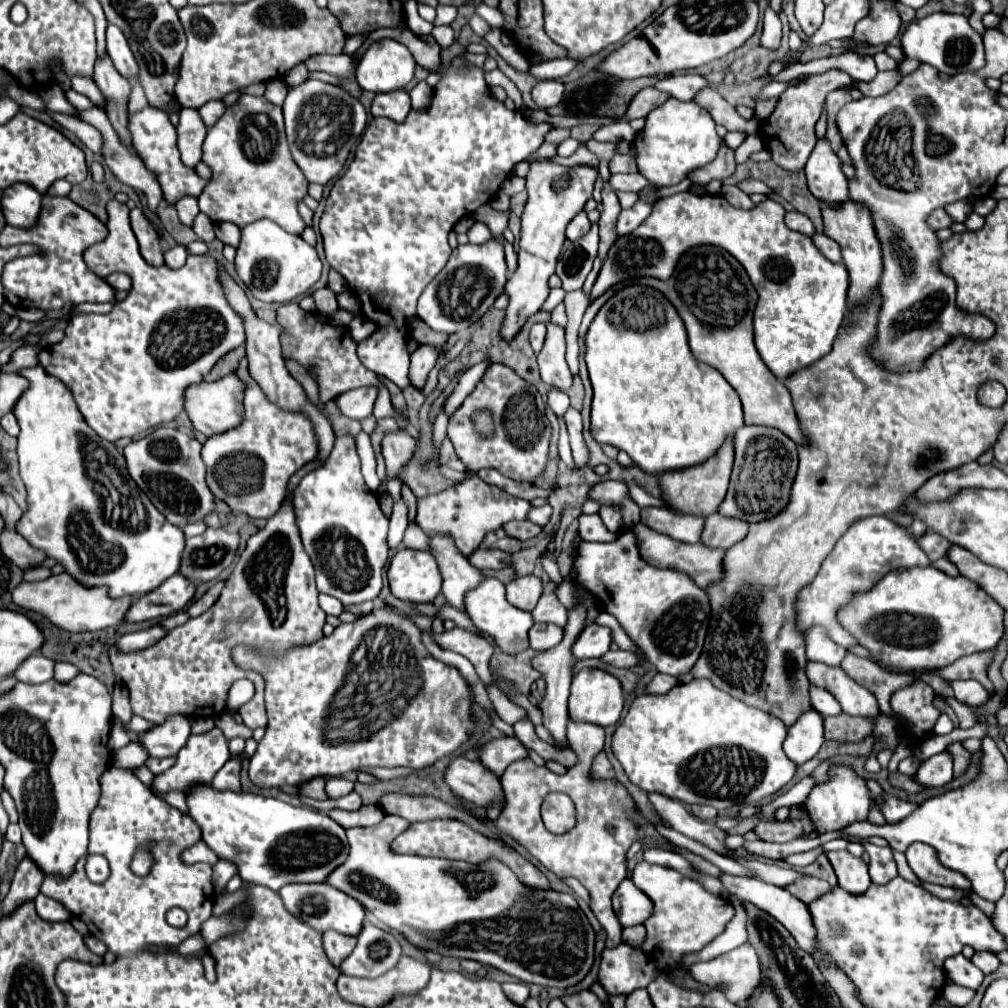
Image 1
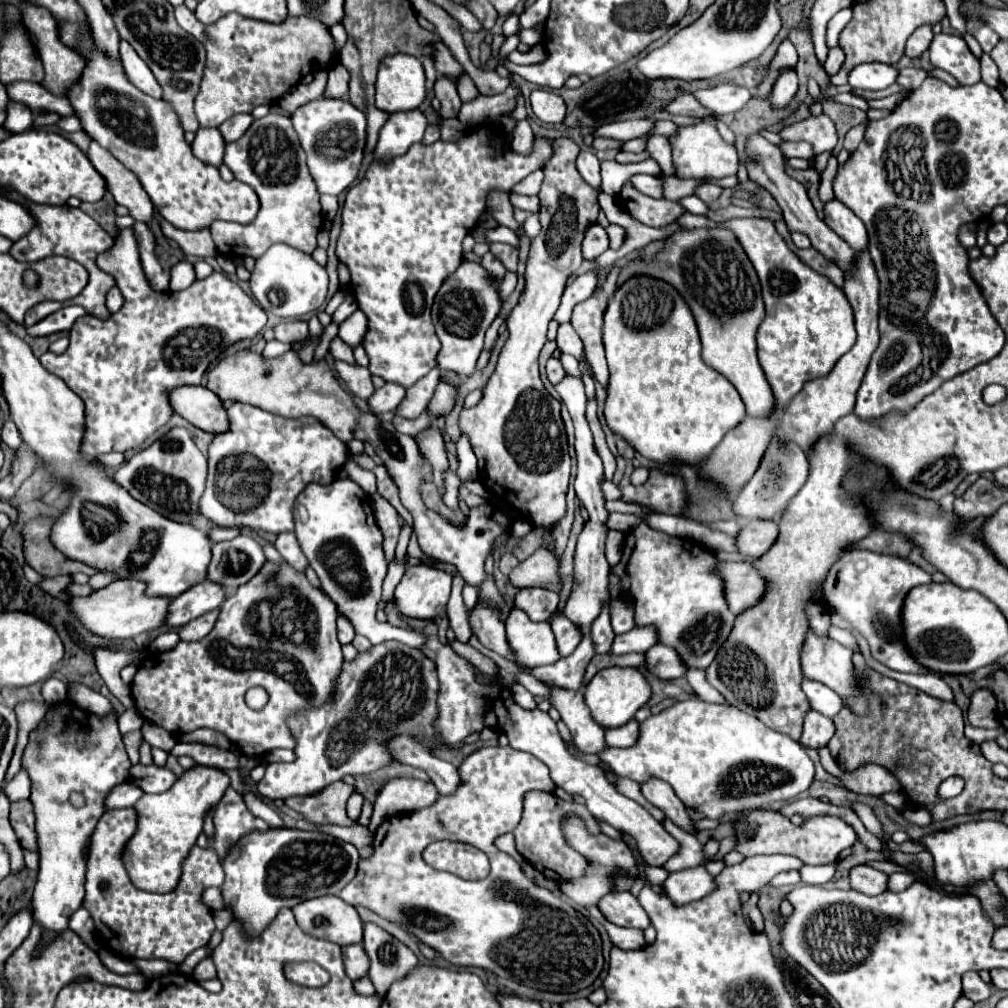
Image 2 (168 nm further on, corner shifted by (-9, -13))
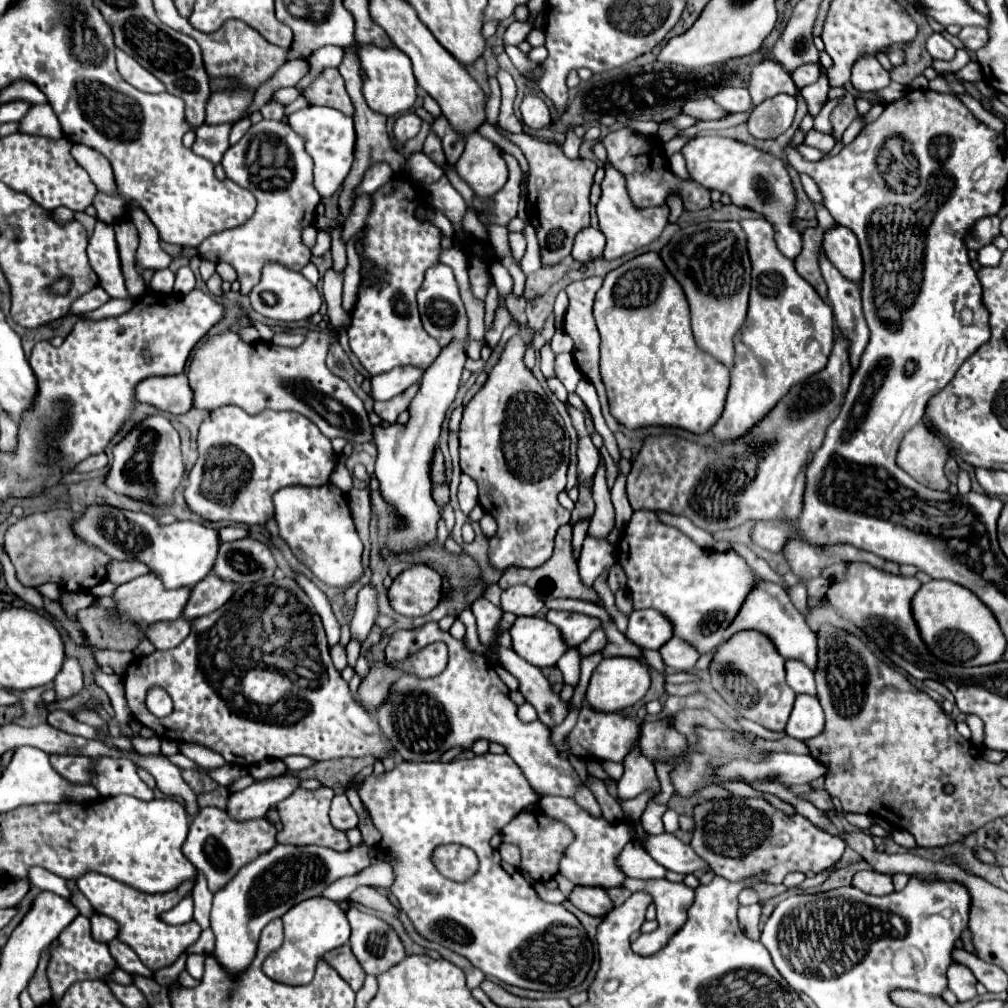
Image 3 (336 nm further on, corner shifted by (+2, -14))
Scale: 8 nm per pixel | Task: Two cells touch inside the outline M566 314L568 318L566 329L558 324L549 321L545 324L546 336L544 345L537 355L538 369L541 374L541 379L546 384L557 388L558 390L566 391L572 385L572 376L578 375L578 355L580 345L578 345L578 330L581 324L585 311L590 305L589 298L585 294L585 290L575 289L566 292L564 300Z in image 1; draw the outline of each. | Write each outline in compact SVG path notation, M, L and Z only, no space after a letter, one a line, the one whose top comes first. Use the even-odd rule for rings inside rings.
M575 289L566 292L564 300L566 314L568 318L566 326L566 362L569 365L572 375L578 375L578 355L580 345L578 345L578 330L581 324L585 311L590 305L589 298L585 294L585 290Z
M549 321L545 324L544 345L537 355L541 379L546 384L566 391L572 385L572 373L566 362L566 329Z

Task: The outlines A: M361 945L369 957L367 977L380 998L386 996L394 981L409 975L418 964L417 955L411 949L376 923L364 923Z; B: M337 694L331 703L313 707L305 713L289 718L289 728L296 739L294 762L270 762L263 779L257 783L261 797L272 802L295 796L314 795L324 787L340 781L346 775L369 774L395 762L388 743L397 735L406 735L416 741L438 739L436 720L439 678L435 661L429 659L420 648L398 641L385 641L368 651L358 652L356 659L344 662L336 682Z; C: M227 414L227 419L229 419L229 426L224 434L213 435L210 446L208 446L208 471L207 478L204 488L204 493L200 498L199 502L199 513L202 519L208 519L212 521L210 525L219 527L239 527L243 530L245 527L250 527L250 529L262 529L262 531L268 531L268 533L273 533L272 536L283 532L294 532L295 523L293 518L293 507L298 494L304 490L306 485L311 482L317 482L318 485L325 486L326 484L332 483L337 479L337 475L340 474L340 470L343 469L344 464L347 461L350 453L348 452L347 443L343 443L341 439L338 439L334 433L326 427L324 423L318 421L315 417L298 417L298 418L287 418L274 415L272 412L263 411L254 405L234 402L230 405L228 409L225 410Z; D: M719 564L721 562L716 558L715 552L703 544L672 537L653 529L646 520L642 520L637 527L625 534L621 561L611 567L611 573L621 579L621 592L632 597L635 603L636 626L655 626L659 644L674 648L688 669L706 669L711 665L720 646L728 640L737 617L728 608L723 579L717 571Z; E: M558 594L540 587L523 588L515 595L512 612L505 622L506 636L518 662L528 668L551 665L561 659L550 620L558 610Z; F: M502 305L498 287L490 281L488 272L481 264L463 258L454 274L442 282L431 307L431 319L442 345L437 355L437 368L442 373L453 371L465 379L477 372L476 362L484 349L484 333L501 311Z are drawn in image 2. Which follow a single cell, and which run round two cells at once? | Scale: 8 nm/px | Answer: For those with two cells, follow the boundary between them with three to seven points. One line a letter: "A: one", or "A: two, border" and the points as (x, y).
A: one
B: one
C: one
D: one
E: two, border (513, 608), (520, 608), (533, 620), (549, 620)
F: one

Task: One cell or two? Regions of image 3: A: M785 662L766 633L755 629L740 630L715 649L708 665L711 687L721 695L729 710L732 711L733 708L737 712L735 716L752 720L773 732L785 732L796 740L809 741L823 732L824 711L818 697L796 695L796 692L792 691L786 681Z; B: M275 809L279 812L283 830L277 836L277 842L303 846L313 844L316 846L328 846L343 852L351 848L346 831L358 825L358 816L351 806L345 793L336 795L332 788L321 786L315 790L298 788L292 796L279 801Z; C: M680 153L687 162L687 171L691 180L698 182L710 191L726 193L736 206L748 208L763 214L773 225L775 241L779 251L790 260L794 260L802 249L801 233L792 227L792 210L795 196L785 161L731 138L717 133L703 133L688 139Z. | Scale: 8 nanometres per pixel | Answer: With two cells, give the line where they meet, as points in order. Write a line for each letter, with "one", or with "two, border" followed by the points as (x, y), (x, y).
A: two, border (796, 695), (790, 713), (784, 731)
B: two, border (336, 795), (330, 803), (328, 816), (330, 822), (344, 832)
C: one

